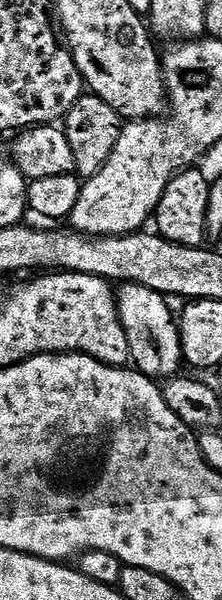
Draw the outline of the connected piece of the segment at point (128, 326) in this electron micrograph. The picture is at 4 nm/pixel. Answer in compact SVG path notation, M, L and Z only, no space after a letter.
M126 282L117 291L116 309L130 343L131 363L144 376L151 376L155 380L175 377L184 364L179 323L168 304L169 301L160 292L141 284Z

